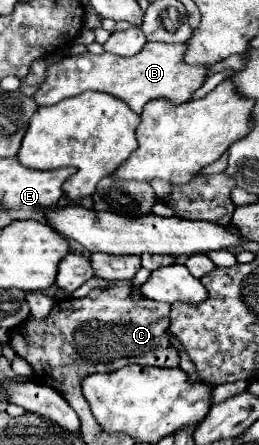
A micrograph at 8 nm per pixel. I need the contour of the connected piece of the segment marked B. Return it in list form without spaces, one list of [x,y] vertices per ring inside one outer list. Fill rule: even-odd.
[[[146,43],[144,49],[132,57],[116,57],[110,53],[102,55],[72,55],[50,65],[46,69],[46,79],[40,83],[34,101],[38,107],[54,105],[66,97],[80,95],[84,91],[104,91],[122,99],[134,113],[140,113],[142,107],[152,99],[166,99],[174,105],[180,105],[190,99],[190,95],[204,83],[204,67],[188,67],[182,61],[184,43],[164,45],[164,43]]]

